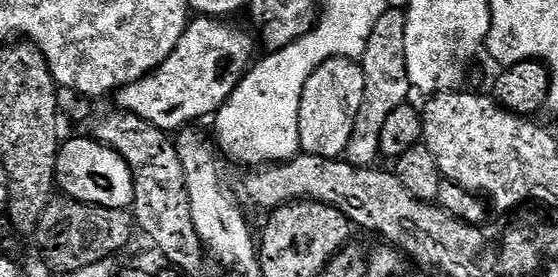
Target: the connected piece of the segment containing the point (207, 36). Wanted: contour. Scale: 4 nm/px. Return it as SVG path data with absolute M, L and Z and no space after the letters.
M207 16L193 17L171 56L145 78L128 82L115 91L115 105L165 132L180 132L207 114L215 115L248 73L254 62L252 53L258 50L247 29L230 23Z

